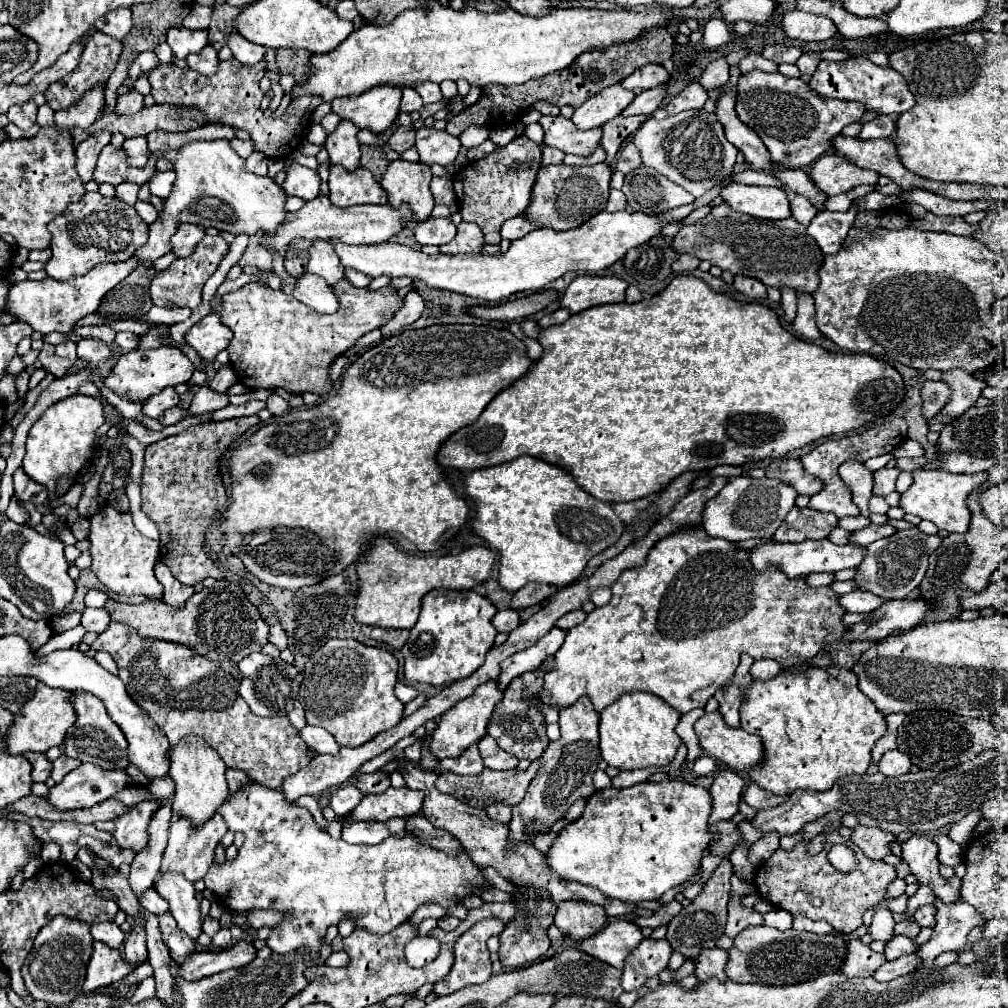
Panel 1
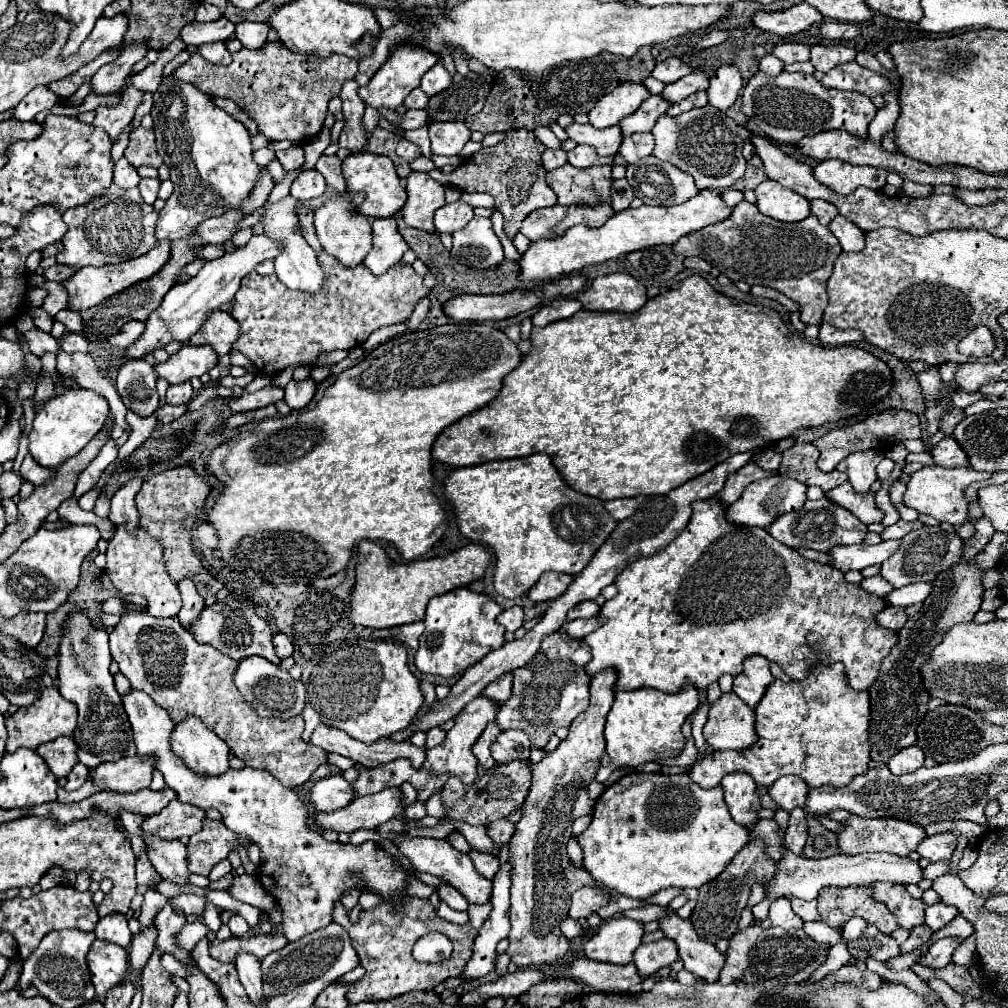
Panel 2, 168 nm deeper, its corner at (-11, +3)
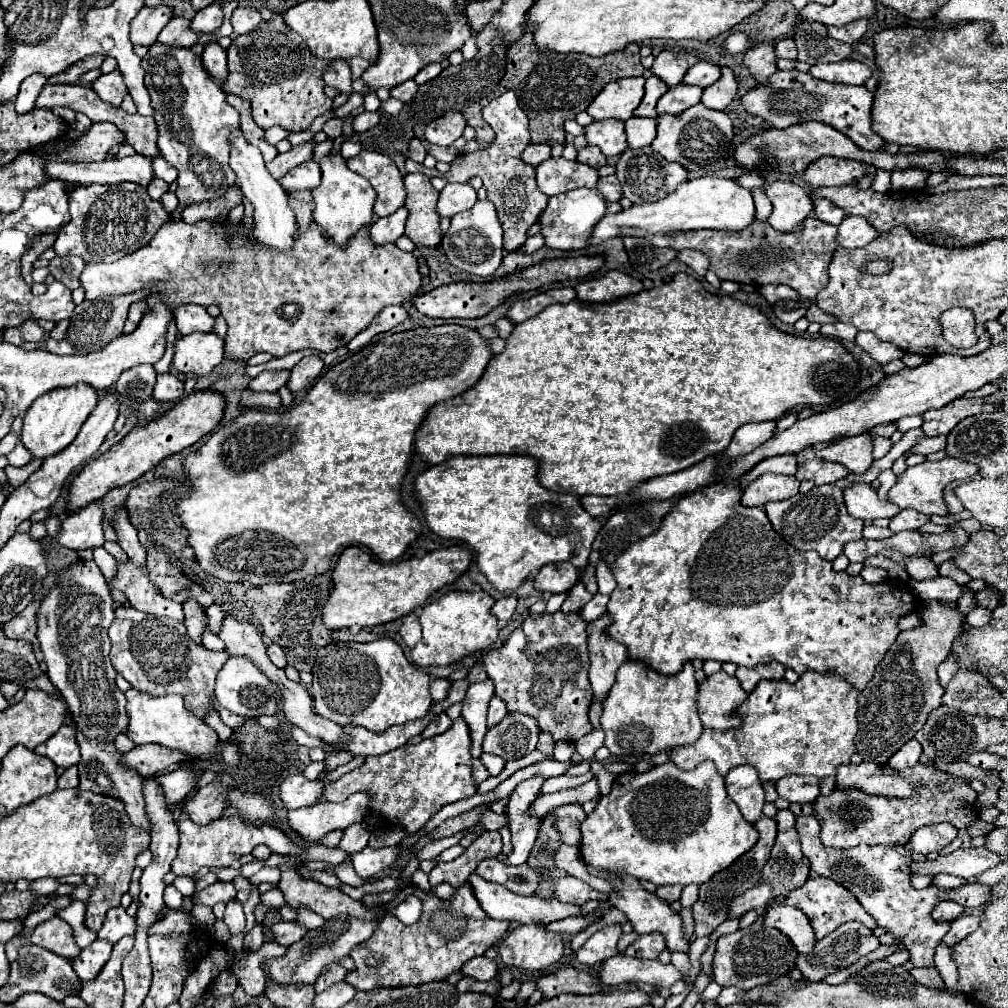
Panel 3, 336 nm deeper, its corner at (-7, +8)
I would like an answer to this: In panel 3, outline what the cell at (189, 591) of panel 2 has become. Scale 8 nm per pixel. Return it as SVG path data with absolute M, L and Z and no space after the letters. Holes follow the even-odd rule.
M189 599L187 603L183 603L183 611L185 611L187 635L191 635L193 641L203 645L203 633L205 633L205 627L207 627L205 609L199 607L199 603L195 603L193 599Z

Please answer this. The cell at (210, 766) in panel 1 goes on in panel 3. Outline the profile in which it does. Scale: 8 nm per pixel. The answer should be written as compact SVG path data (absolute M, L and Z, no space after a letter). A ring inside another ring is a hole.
M129 689L125 697L127 697L127 715L129 715L127 735L137 745L157 743L163 747L185 751L191 757L215 757L217 755L217 733L211 727L207 727L203 719L191 715L185 709L181 695L153 697L153 695L147 695L145 691Z

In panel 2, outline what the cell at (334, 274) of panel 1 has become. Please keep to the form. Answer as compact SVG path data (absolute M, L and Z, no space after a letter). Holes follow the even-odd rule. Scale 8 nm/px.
M345 192L343 196L331 198L321 208L315 210L315 230L323 250L329 256L337 258L347 268L355 268L357 264L361 264L363 256L367 256L367 252L371 250L371 222L367 216L357 212L355 206L359 202L363 202L361 194L351 196L349 192Z

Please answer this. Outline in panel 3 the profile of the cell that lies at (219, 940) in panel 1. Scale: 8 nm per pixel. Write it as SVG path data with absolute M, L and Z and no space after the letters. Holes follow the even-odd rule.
M229 901L227 903L223 921L229 925L229 929L231 929L233 935L239 933L239 931L243 931L243 927L245 927L245 913L243 913L243 907L241 907L239 901Z

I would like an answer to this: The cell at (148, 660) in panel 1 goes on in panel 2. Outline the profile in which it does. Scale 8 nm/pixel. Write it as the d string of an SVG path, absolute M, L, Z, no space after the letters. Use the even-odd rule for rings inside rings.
M125 612L119 624L109 634L111 642L111 656L117 660L119 670L129 678L131 686L137 690L147 692L159 706L167 710L171 720L179 724L187 716L199 718L209 730L213 730L219 738L223 738L233 754L251 768L265 768L269 770L283 786L297 788L309 780L309 776L327 762L327 752L323 748L303 740L303 718L293 716L289 720L279 718L261 718L245 700L239 696L239 690L233 684L233 674L237 668L237 660L229 658L227 654L211 648L209 644L199 644L193 640L191 632L185 630L177 618L153 618L147 612Z

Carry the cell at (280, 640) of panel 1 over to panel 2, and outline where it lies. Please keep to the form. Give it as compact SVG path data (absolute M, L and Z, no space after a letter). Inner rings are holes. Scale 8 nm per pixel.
M283 632L273 634L273 644L275 644L275 652L279 658L287 658L293 654L293 644L289 642L289 638Z

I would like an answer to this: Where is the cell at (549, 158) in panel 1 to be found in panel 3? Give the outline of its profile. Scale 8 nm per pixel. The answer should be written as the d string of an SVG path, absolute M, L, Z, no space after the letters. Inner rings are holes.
M543 143L543 145L527 145L525 147L525 151L523 151L523 155L521 155L521 159L525 161L525 163L529 163L529 165L533 165L533 167L537 167L541 161L545 161L545 159L549 159L551 157L551 147L547 145L547 143Z

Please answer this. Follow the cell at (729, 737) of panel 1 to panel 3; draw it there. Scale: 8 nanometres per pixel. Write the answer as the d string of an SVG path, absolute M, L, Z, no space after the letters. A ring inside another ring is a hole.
M717 671L709 675L703 683L699 683L697 691L697 709L703 727L709 729L731 729L739 725L737 717L731 713L747 699L747 693L741 689L739 681L725 671Z

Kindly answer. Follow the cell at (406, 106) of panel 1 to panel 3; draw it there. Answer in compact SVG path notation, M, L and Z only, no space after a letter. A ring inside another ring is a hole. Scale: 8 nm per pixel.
M411 79L411 81L407 81L407 83L401 83L399 87L393 87L389 93L391 93L391 97L407 103L407 101L411 101L411 97L415 95L415 91L417 91L417 83Z

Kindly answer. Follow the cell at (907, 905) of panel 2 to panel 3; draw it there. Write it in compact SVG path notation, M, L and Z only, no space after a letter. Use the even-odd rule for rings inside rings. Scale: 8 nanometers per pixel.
M813 815L797 817L797 831L799 831L799 839L801 839L801 849L803 849L805 857L811 861L811 871L815 871L821 877L829 877L835 883L839 883L845 889L849 889L855 895L855 899L865 907L865 911L877 921L877 925L889 929L893 935L903 939L907 951L911 953L911 963L915 967L933 967L935 947L943 939L943 935L949 931L949 923L935 923L931 919L931 911L933 911L933 907L939 901L955 901L955 903L959 903L963 907L979 909L979 907L983 907L991 899L991 887L981 885L981 883L965 883L965 885L955 887L955 889L941 889L937 885L929 885L929 887L917 891L911 885L911 871L909 871L909 867L913 863L913 857L911 857L911 851L907 847L889 847L889 845L869 847L869 845L861 843L859 847L851 847L851 849L831 849L831 855L829 855L829 851L819 841L819 821Z

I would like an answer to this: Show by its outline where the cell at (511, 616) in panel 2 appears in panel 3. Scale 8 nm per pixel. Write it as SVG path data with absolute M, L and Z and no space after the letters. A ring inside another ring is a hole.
M505 595L501 599L497 599L497 603L493 605L493 615L501 621L501 623L507 623L515 611L515 605L517 605L517 597L515 595Z

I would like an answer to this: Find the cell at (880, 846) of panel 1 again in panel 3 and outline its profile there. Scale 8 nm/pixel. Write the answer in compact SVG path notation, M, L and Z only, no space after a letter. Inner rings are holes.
M917 763L915 767L911 767L911 771L901 771L901 775L905 779L911 779L911 783L919 783L919 791L915 791L917 799L881 799L881 795L867 795L863 791L839 791L833 789L835 793L831 797L819 795L813 801L813 813L817 817L817 821L821 823L821 841L825 847L835 847L835 849L849 849L849 847L857 847L859 843L867 843L867 845L877 845L877 843L889 843L889 845L907 845L911 835L923 827L923 825L931 825L931 823L941 823L941 821L949 821L953 823L957 829L969 829L973 825L973 821L977 821L977 793L971 789L969 783L955 783L951 789L947 791L939 791L939 787L927 787L927 783L933 783L935 779L943 779L943 773L937 771L933 765L925 765L925 763Z

